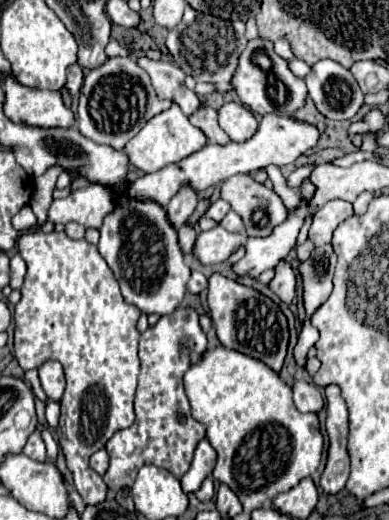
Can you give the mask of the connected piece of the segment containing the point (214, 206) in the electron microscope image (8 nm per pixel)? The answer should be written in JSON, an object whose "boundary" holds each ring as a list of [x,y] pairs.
{"boundary":[[[216,200],[216,202],[212,202],[210,204],[210,208],[208,208],[208,212],[206,212],[206,216],[208,218],[212,218],[212,220],[216,220],[216,222],[220,222],[226,214],[228,214],[228,210],[230,210],[230,204],[226,202],[226,200]]]}

